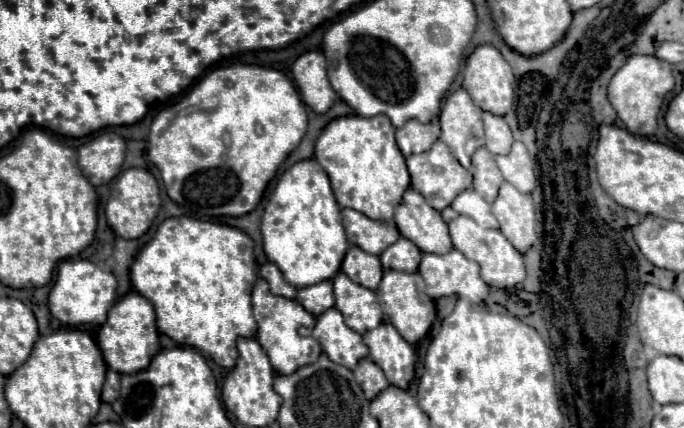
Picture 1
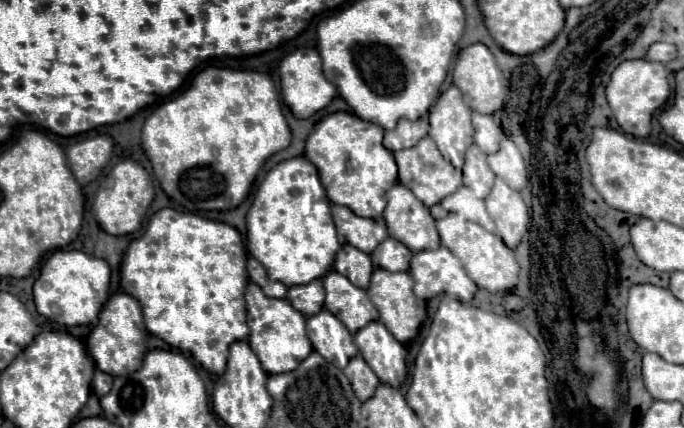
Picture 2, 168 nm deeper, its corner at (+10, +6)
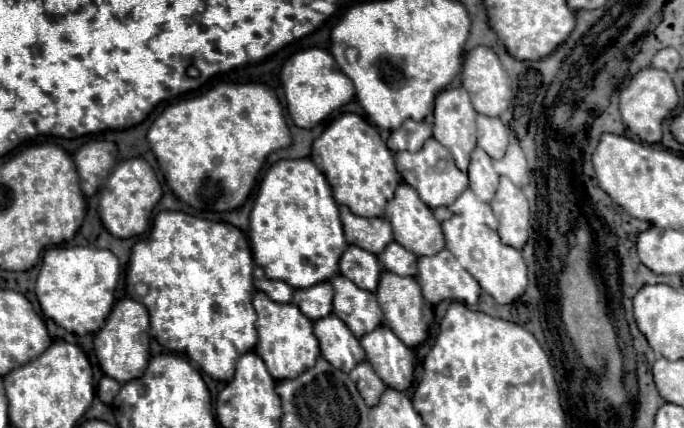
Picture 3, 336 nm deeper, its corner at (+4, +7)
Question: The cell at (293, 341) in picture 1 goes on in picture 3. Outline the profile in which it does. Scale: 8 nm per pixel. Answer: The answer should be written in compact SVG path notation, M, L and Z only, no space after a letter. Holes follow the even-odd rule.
M258 291L254 295L254 309L258 315L258 321L256 321L258 345L256 345L254 353L268 365L268 373L272 373L272 377L276 381L298 377L300 373L304 373L306 369L312 369L312 365L316 365L320 349L318 349L318 341L316 341L314 333L312 333L312 321L308 321L308 317L304 317L300 313L300 309L296 309L296 305L276 303Z

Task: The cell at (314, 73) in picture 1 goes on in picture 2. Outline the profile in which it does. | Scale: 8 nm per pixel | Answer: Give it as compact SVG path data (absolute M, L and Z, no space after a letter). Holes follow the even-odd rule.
M298 48L280 62L280 86L282 86L284 102L292 108L292 112L298 118L312 116L314 112L328 106L332 102L332 98L336 96L336 86L332 86L324 78L320 54L314 48Z

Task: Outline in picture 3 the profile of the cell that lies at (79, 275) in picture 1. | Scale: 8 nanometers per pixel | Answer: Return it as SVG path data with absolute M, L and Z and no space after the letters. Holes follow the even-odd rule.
M92 245L54 247L44 253L40 275L36 279L36 299L42 313L66 331L74 335L96 333L112 311L118 277L118 259L108 249L98 249Z

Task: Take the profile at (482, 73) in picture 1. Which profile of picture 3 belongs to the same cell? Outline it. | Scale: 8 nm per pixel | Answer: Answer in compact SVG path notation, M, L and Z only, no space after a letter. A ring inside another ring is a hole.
M476 47L464 59L462 87L470 93L478 113L488 117L502 115L512 101L512 89L500 59L490 47Z

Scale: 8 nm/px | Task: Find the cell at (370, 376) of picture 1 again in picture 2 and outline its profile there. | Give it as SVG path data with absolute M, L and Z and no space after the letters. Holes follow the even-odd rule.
M354 356L350 364L344 368L344 374L350 378L350 384L354 388L354 394L364 402L370 398L378 386L378 376L372 372L372 368L364 362L362 356Z

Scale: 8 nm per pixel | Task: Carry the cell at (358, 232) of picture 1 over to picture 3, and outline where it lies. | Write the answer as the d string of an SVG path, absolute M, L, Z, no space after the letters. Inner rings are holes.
M344 205L340 207L340 219L342 219L346 241L350 245L366 249L368 253L378 255L392 241L392 227L386 219L358 217Z

